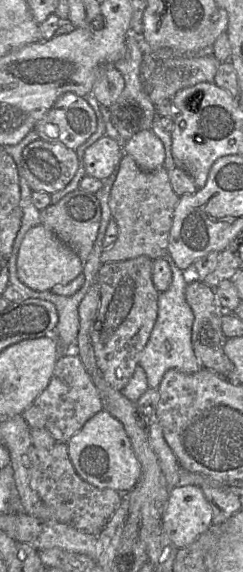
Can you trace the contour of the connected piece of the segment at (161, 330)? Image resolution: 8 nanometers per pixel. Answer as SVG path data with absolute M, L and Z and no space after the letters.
M168 253L165 257L172 272L172 282L166 291L159 293L157 319L138 361L145 371L148 387L152 389L158 388L165 372L169 369L189 374L198 372L202 368L192 346L194 314L185 298L185 289L191 280L188 272L177 268Z

